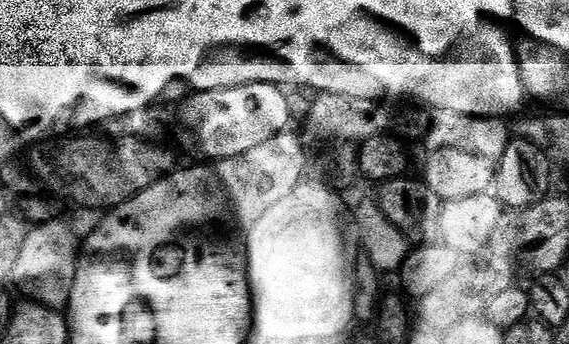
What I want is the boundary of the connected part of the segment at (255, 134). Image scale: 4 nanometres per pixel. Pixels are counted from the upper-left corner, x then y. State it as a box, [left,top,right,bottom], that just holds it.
[183,82,291,160]

